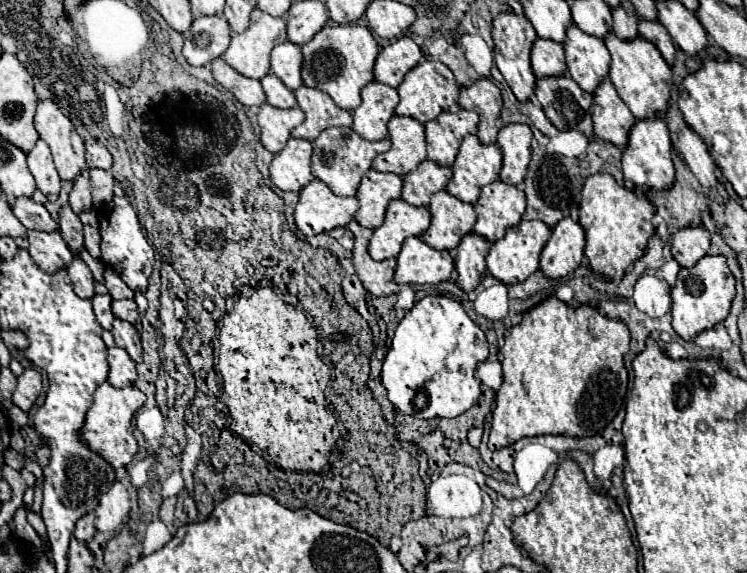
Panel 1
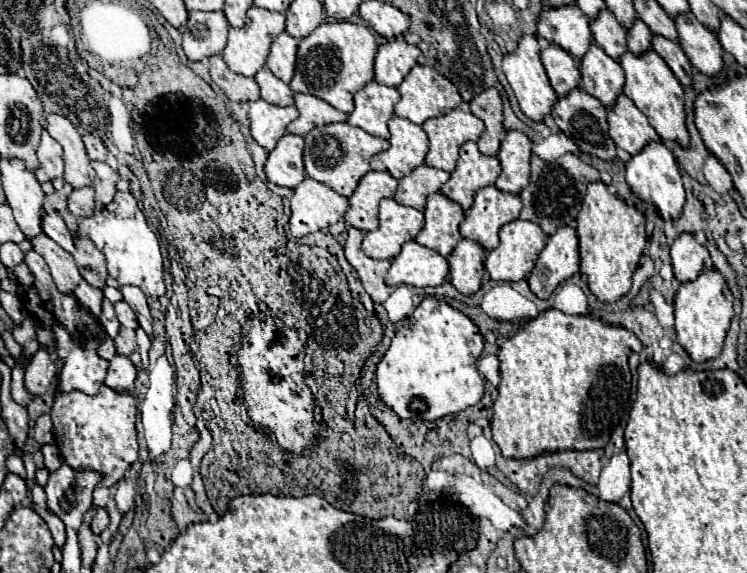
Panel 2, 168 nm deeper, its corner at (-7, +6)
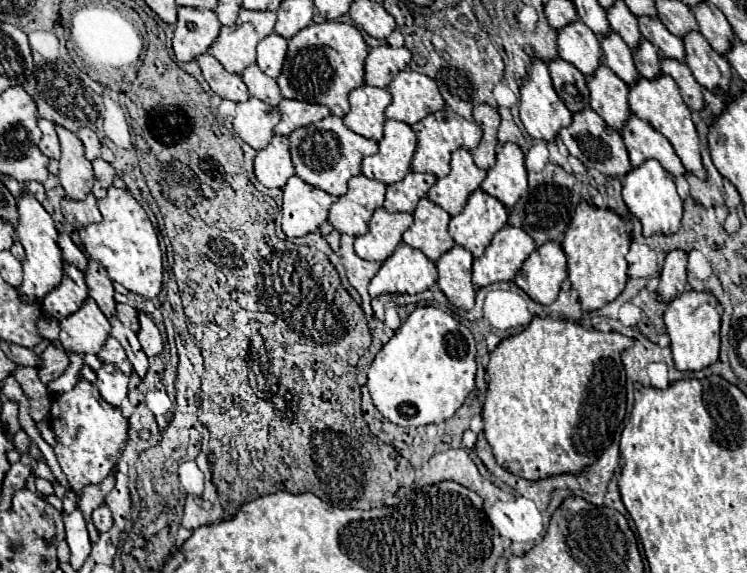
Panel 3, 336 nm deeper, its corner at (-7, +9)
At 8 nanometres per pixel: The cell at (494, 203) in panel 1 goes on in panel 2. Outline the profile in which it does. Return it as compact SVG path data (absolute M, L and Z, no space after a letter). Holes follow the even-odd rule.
M486 186L476 192L474 204L466 210L466 218L460 224L464 238L480 242L486 250L498 246L498 232L504 224L512 222L520 214L520 196Z

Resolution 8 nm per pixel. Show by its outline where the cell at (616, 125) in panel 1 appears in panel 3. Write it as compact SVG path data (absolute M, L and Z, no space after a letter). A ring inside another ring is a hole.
M632 115L622 129L622 139L634 167L640 167L648 159L656 159L674 179L686 175L686 169L680 163L680 157L676 155L670 141L662 133L652 129L650 123L638 119L636 115Z

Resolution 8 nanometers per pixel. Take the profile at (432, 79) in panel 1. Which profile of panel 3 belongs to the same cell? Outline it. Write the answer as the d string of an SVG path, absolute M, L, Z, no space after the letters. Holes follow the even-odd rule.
M410 69L400 71L388 85L388 91L392 95L392 103L386 107L384 115L406 125L414 125L428 113L444 109L444 99L436 83Z

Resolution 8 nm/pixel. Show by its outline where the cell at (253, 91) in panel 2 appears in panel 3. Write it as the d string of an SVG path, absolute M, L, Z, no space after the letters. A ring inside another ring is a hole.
M204 53L198 59L198 65L202 69L202 75L206 79L206 83L210 85L210 89L222 97L222 99L230 99L230 101L246 101L250 97L244 81L240 79L240 75L236 73L228 73L212 55Z

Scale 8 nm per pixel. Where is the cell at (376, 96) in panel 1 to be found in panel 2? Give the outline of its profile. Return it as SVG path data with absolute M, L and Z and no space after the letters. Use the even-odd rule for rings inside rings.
M372 80L354 96L356 108L348 116L348 124L358 126L372 136L390 138L388 120L394 116L394 106L398 100L398 88L384 86Z

